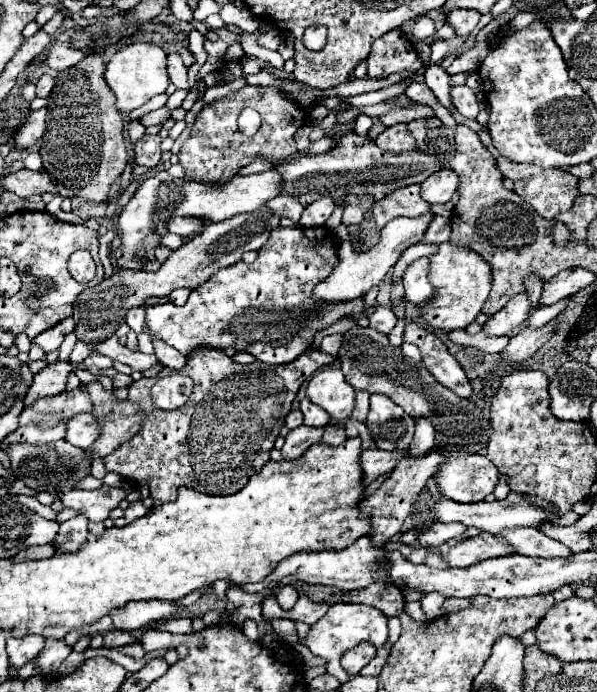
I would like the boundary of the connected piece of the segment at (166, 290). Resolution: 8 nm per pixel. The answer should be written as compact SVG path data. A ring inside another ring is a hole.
M261 205L253 213L243 213L243 215L219 221L219 223L209 223L201 235L193 237L189 243L173 251L157 273L119 269L117 273L113 273L109 279L101 281L99 285L85 289L77 297L75 311L73 311L77 339L89 343L89 341L101 341L103 337L111 337L117 325L125 319L125 313L131 305L143 307L147 301L165 297L177 287L197 289L215 271L241 261L245 251L259 251L275 225L275 221L271 221L273 215L275 213L271 213L269 207Z

